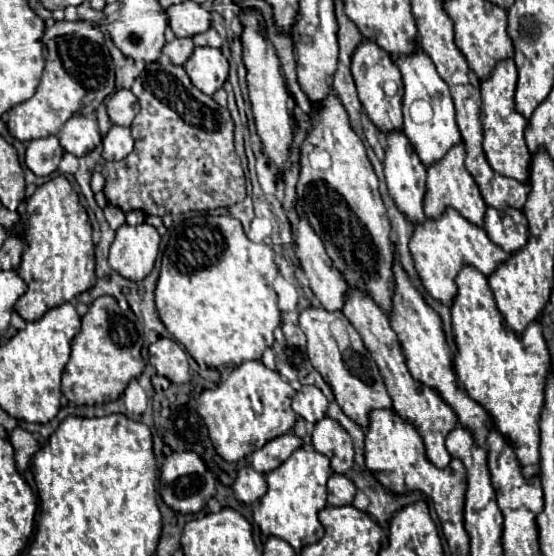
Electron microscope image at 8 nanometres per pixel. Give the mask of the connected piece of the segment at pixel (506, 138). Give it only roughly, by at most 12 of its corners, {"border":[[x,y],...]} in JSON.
{"border":[[512,59],[482,81],[484,153],[490,167],[526,181],[528,121],[514,111]]}

